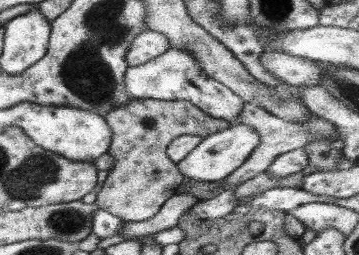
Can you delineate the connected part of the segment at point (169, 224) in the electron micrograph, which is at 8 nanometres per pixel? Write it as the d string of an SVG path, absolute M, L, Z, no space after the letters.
M177 192L169 200L166 200L160 211L150 219L143 222L123 222L123 227L119 229L119 234L127 236L127 238L141 238L172 229L178 225L178 219L181 214L186 210L190 210L198 201L197 197L189 193Z

